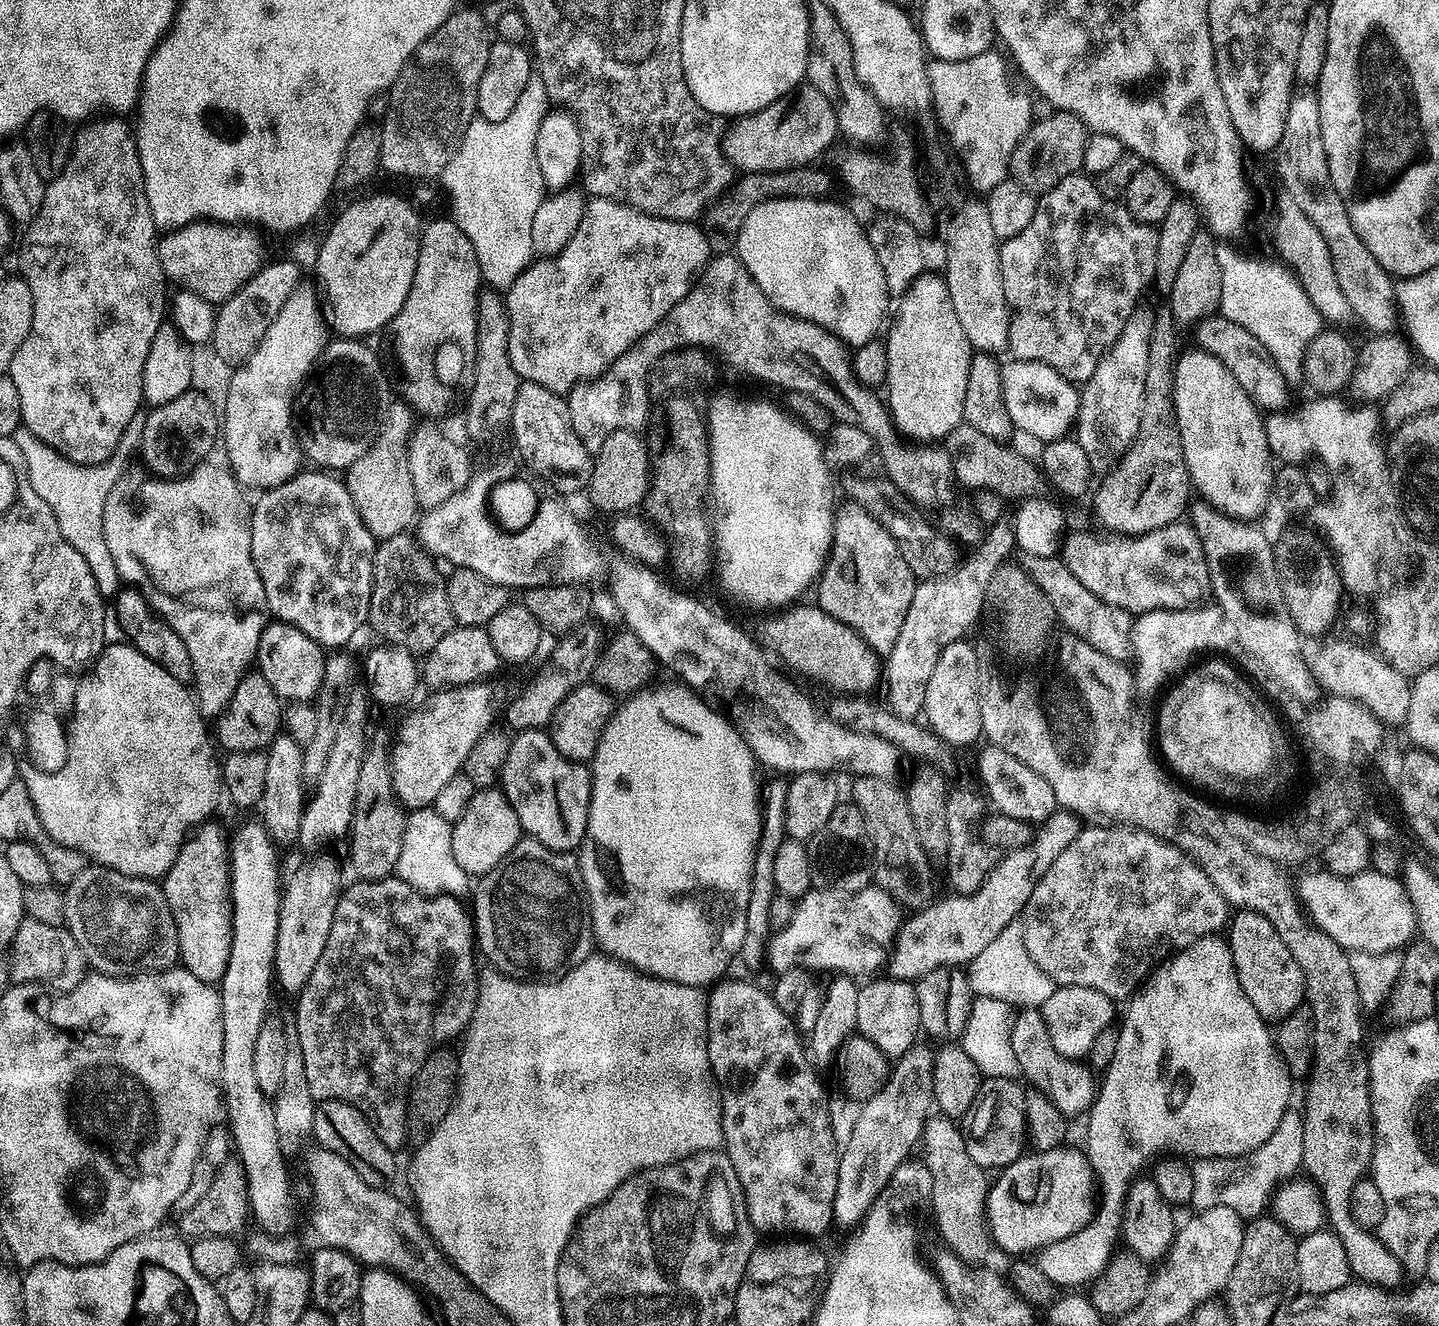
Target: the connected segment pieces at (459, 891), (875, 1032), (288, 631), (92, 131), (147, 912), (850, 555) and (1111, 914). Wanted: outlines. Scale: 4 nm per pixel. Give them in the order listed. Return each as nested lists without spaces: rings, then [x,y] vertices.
[[[435,807],[418,808],[407,813],[402,834],[402,854],[398,854],[395,875],[405,880],[417,892],[430,896],[464,898],[469,895],[470,877],[454,858],[452,824],[442,818]]]
[[[872,978],[864,982],[869,984],[859,985],[856,1032],[874,1042],[874,1046],[878,1046],[878,1050],[882,1050],[885,1056],[898,1058],[913,1048],[917,1043],[916,1035],[922,1032],[916,989],[907,980],[876,979],[880,978]]]
[[[270,622],[262,630],[255,663],[258,665],[260,675],[266,678],[266,682],[270,682],[270,686],[279,694],[281,701],[312,702],[315,701],[322,686],[325,659],[325,649],[321,648],[318,642],[314,642],[314,638],[302,634],[302,630],[289,624]]]
[[[105,115],[105,120],[98,120],[100,118],[92,118],[83,125],[84,128],[79,133],[75,133],[72,141],[72,153],[70,158],[66,162],[64,171],[59,172],[57,176],[51,177],[47,181],[44,190],[44,201],[42,206],[38,210],[36,217],[32,219],[32,223],[27,225],[26,231],[28,232],[24,236],[24,245],[20,248],[20,272],[19,275],[26,282],[26,286],[30,286],[30,294],[32,295],[32,301],[34,302],[34,318],[32,319],[32,329],[30,334],[26,338],[26,342],[22,342],[22,346],[18,346],[18,350],[14,354],[14,358],[10,362],[8,367],[8,375],[12,377],[14,387],[18,389],[18,399],[22,401],[22,424],[28,431],[33,432],[42,442],[49,444],[55,452],[61,452],[68,460],[73,460],[76,464],[101,464],[102,462],[109,460],[114,454],[114,450],[118,446],[118,438],[122,438],[122,430],[126,430],[126,426],[130,422],[130,418],[134,418],[134,414],[141,411],[144,404],[144,395],[142,394],[142,370],[146,366],[146,354],[150,354],[150,346],[154,342],[154,334],[158,334],[158,330],[164,323],[166,323],[166,309],[170,304],[170,289],[169,281],[164,278],[164,271],[162,270],[162,262],[158,262],[158,229],[156,227],[156,220],[150,214],[150,202],[146,198],[146,186],[144,185],[144,175],[142,174],[142,162],[140,161],[140,155],[136,149],[136,138],[133,129],[130,127],[127,119],[117,118],[115,115]]]
[[[85,866],[62,893],[63,923],[95,971],[127,977],[138,972],[163,972],[179,961],[174,914],[170,914],[164,889],[157,881],[127,876],[113,868]]]
[[[845,502],[841,508],[839,505],[835,509],[832,517],[832,547],[814,588],[815,603],[822,611],[853,628],[876,651],[877,656],[887,658],[890,650],[894,650],[894,642],[898,642],[898,633],[902,630],[902,622],[906,622],[906,610],[910,610],[917,583],[918,578],[910,570],[900,545],[884,529],[882,522],[878,522],[862,506],[851,502]]]
[[[1127,826],[1081,827],[1076,833],[1074,842],[1070,842],[1070,846],[1066,846],[1066,850],[1062,850],[1062,854],[1058,854],[1058,858],[1054,858],[1054,866],[1050,866],[1050,870],[1046,870],[1046,874],[1042,874],[1038,886],[1034,886],[1034,894],[1030,894],[1030,902],[1026,902],[1018,923],[1022,930],[1026,954],[1030,954],[1030,958],[1034,958],[1034,962],[1039,968],[1052,979],[1053,985],[1086,986],[1090,990],[1098,990],[1098,994],[1106,994],[1113,1002],[1127,1001],[1136,989],[1148,979],[1149,972],[1169,953],[1173,950],[1188,948],[1204,936],[1219,933],[1229,923],[1230,905],[1222,898],[1222,894],[1214,886],[1214,882],[1210,882],[1210,878],[1206,878],[1206,874],[1200,869],[1199,864],[1195,864],[1186,853],[1175,848],[1173,844],[1166,843],[1157,833],[1155,836],[1154,833],[1148,831],[1144,828]]]

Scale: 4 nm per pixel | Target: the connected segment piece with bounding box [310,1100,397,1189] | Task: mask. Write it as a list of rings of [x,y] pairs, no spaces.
[[[341,1100],[319,1101],[315,1105],[310,1132],[312,1136],[316,1135],[315,1143],[319,1147],[346,1158],[346,1162],[350,1162],[350,1166],[354,1166],[354,1170],[358,1170],[358,1174],[370,1186],[387,1189],[388,1183],[395,1178],[397,1153],[384,1145],[372,1123],[354,1106]]]

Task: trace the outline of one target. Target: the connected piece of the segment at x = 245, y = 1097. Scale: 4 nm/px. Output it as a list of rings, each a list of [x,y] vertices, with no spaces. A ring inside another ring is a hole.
[[[263,823],[248,824],[240,828],[230,840],[230,867],[232,869],[232,945],[230,962],[226,962],[226,974],[218,985],[220,1005],[222,1006],[222,1070],[220,1071],[220,1091],[222,1104],[226,1109],[226,1124],[240,1165],[248,1179],[248,1207],[251,1219],[261,1233],[266,1236],[281,1237],[293,1235],[296,1224],[296,1208],[292,1205],[292,1186],[288,1182],[288,1168],[284,1165],[284,1152],[280,1149],[282,1133],[275,1124],[273,1101],[258,1086],[254,1075],[254,1041],[258,1030],[262,1030],[265,1020],[269,1019],[268,1003],[272,1000],[274,988],[274,954],[278,938],[278,918],[280,917],[280,897],[282,895],[282,876],[276,869],[277,845],[268,837]]]

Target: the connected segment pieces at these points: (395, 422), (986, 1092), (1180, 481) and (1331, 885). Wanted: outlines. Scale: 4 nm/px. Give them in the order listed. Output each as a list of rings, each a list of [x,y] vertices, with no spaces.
[[[393,399],[380,427],[376,443],[346,469],[348,493],[370,534],[377,541],[408,532],[418,516],[418,505],[407,462],[408,440],[414,429],[414,413],[403,399]]]
[[[989,1076],[981,1079],[980,1089],[974,1098],[974,1102],[970,1106],[970,1110],[962,1118],[962,1131],[964,1141],[966,1142],[966,1150],[970,1154],[970,1158],[974,1158],[974,1162],[978,1162],[978,1166],[985,1170],[1002,1170],[1006,1166],[1010,1166],[1020,1156],[1026,1152],[1026,1110],[1024,1109],[1024,1093],[1023,1087],[1016,1085],[1015,1079],[1007,1080],[1001,1076]]]
[[[1164,306],[1154,312],[1148,343],[1150,358],[1146,358],[1146,394],[1138,434],[1124,455],[1116,461],[1115,468],[1101,479],[1105,480],[1095,485],[1091,497],[1097,522],[1109,528],[1112,534],[1135,538],[1143,532],[1175,524],[1183,517],[1180,516],[1183,512],[1185,515],[1190,504],[1190,481],[1182,454],[1176,407],[1172,401],[1174,370],[1178,359],[1176,331],[1178,325],[1172,317],[1171,307]]]
[[[1319,870],[1308,872],[1294,884],[1300,907],[1315,927],[1322,929],[1349,953],[1388,952],[1403,949],[1417,935],[1414,908],[1396,876],[1373,870],[1353,876],[1336,876]]]

